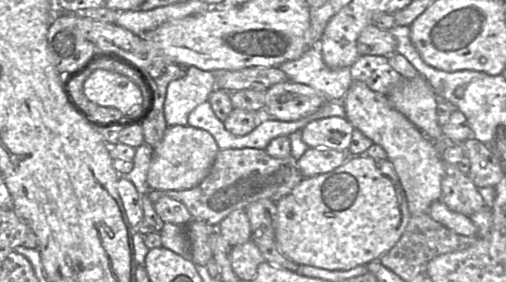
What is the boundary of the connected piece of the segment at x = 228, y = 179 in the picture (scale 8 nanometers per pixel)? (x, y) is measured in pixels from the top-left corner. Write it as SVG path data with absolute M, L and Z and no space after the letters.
M256 148L219 149L210 172L199 185L184 190L150 190L148 197L152 203L163 196L178 200L187 207L192 219L218 226L231 212L246 209L255 201L261 199L279 201L303 178L297 160L291 156L282 159L273 158L266 150Z

